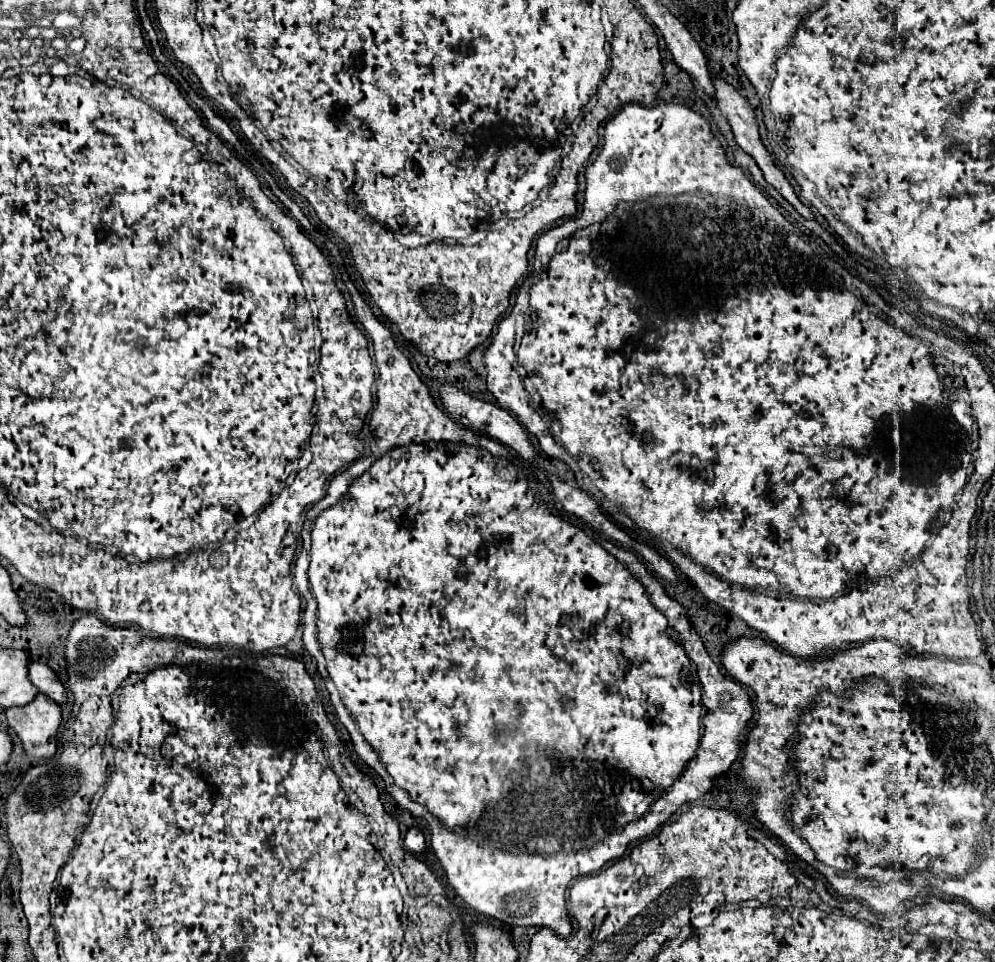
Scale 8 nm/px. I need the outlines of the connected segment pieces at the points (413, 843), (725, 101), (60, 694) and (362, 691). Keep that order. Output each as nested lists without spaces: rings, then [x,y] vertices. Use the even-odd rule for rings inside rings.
[[[411,827],[403,839],[403,845],[409,853],[423,853],[425,851],[425,837],[423,837],[423,831],[417,829],[417,827]]]
[[[711,73],[711,79],[713,79],[713,83],[715,83],[715,95],[717,95],[717,105],[719,105],[719,109],[727,115],[727,119],[729,119],[729,125],[731,125],[731,129],[733,129],[733,135],[735,135],[735,141],[737,141],[737,145],[745,151],[745,153],[749,153],[755,161],[757,161],[757,165],[759,165],[759,169],[763,171],[763,177],[765,177],[765,181],[767,183],[771,183],[803,217],[807,217],[807,219],[813,219],[813,213],[797,199],[797,195],[795,195],[795,191],[793,191],[793,187],[791,187],[791,183],[787,181],[787,177],[785,177],[785,173],[773,163],[773,159],[771,159],[771,155],[769,155],[769,151],[765,149],[765,145],[761,143],[761,137],[759,137],[759,131],[757,131],[757,119],[755,119],[755,113],[753,113],[753,107],[749,105],[749,101],[743,97],[743,95],[739,95],[737,93],[737,89],[733,87],[733,85],[729,85],[719,73]]]
[[[31,663],[29,665],[29,679],[41,693],[51,697],[55,703],[59,703],[59,705],[67,703],[67,689],[65,689],[65,685],[59,681],[59,677],[55,675],[55,671],[49,665]]]
[[[347,283],[347,289],[349,289],[351,299],[355,303],[355,315],[357,315],[359,323],[363,325],[363,329],[369,333],[371,341],[373,341],[373,349],[375,349],[373,353],[375,353],[377,367],[379,367],[377,407],[375,407],[371,423],[369,423],[371,431],[373,431],[373,437],[369,439],[371,455],[356,462],[363,469],[367,469],[379,455],[383,455],[383,453],[385,455],[379,457],[371,465],[369,471],[365,471],[359,479],[355,479],[355,483],[351,483],[352,480],[348,470],[333,477],[326,496],[307,513],[307,518],[310,517],[312,520],[317,518],[315,525],[313,525],[313,531],[311,531],[313,545],[311,545],[311,551],[309,551],[311,563],[309,563],[307,575],[309,575],[311,591],[315,595],[317,603],[319,603],[319,611],[317,611],[317,603],[313,601],[313,595],[309,593],[309,589],[303,591],[301,595],[307,601],[307,609],[305,609],[305,643],[311,645],[309,647],[311,655],[315,655],[319,661],[323,661],[323,657],[319,653],[319,647],[317,647],[317,637],[315,637],[315,631],[319,629],[319,643],[321,643],[321,651],[325,655],[327,666],[325,679],[328,677],[334,683],[341,699],[343,699],[343,703],[347,705],[345,707],[343,703],[333,703],[333,707],[335,707],[341,723],[347,727],[357,755],[383,777],[391,797],[401,807],[409,809],[415,817],[427,819],[429,829],[431,829],[431,847],[433,847],[441,867],[447,873],[447,881],[457,891],[457,895],[471,909],[475,909],[477,913],[489,915],[489,917],[499,919],[507,925],[549,927],[557,935],[567,937],[573,931],[571,919],[569,919],[569,913],[567,913],[567,903],[565,903],[565,891],[567,891],[569,881],[579,877],[579,875],[595,873],[605,863],[609,863],[613,859],[619,859],[625,853],[625,849],[629,847],[629,843],[651,835],[659,825],[663,825],[685,803],[693,803],[693,801],[701,799],[711,789],[713,779],[717,775],[725,773],[731,767],[731,763],[737,759],[737,755],[739,755],[739,735],[745,733],[747,721],[753,715],[751,699],[749,699],[747,691],[737,681],[727,681],[721,675],[719,667],[713,663],[713,659],[709,657],[709,653],[703,647],[703,641],[699,639],[697,631],[693,629],[685,607],[665,593],[663,585],[647,571],[647,567],[637,559],[637,555],[631,553],[631,551],[625,551],[625,549],[621,549],[613,543],[605,543],[605,549],[611,553],[609,555],[599,543],[595,543],[591,537],[587,537],[579,527],[575,527],[575,525],[559,519],[557,515],[553,515],[549,511],[547,503],[537,493],[533,493],[529,489],[527,481],[519,475],[519,471],[509,461],[493,457],[487,449],[479,449],[479,441],[483,437],[473,433],[473,431],[465,431],[463,425],[455,423],[449,415],[445,415],[445,411],[441,411],[435,405],[427,385],[409,367],[409,359],[395,347],[395,341],[390,330],[373,315],[371,307],[363,301],[361,293],[355,289],[353,283]],[[427,441],[459,441],[459,443],[427,443]],[[669,625],[675,627],[681,633],[685,651],[673,639]],[[687,657],[697,665],[697,677],[699,677],[701,687],[703,687],[703,705],[707,709],[707,713],[703,717],[703,737],[701,737],[701,715],[703,715],[701,687],[699,687],[699,681],[695,679],[695,669],[693,669],[693,665]],[[423,805],[445,827],[465,829],[465,835],[469,839],[441,827],[441,823]],[[583,827],[593,827],[597,831],[597,835],[601,835],[601,837],[609,835],[609,837],[603,839],[603,843],[595,843],[595,847],[583,849],[583,845],[591,845],[591,841],[585,843],[585,839],[591,839],[589,837],[591,831],[585,833]]]

